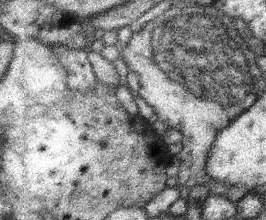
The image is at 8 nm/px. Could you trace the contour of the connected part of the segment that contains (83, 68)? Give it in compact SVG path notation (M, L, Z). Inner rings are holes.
M55 44L53 51L66 67L69 86L73 89L84 91L93 89L98 83L102 83L94 74L94 68L86 56L87 50L73 49L67 44Z

